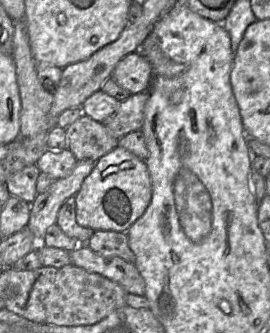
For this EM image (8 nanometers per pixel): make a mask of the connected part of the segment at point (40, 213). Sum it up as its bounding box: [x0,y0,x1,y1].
[27,161,95,243]

